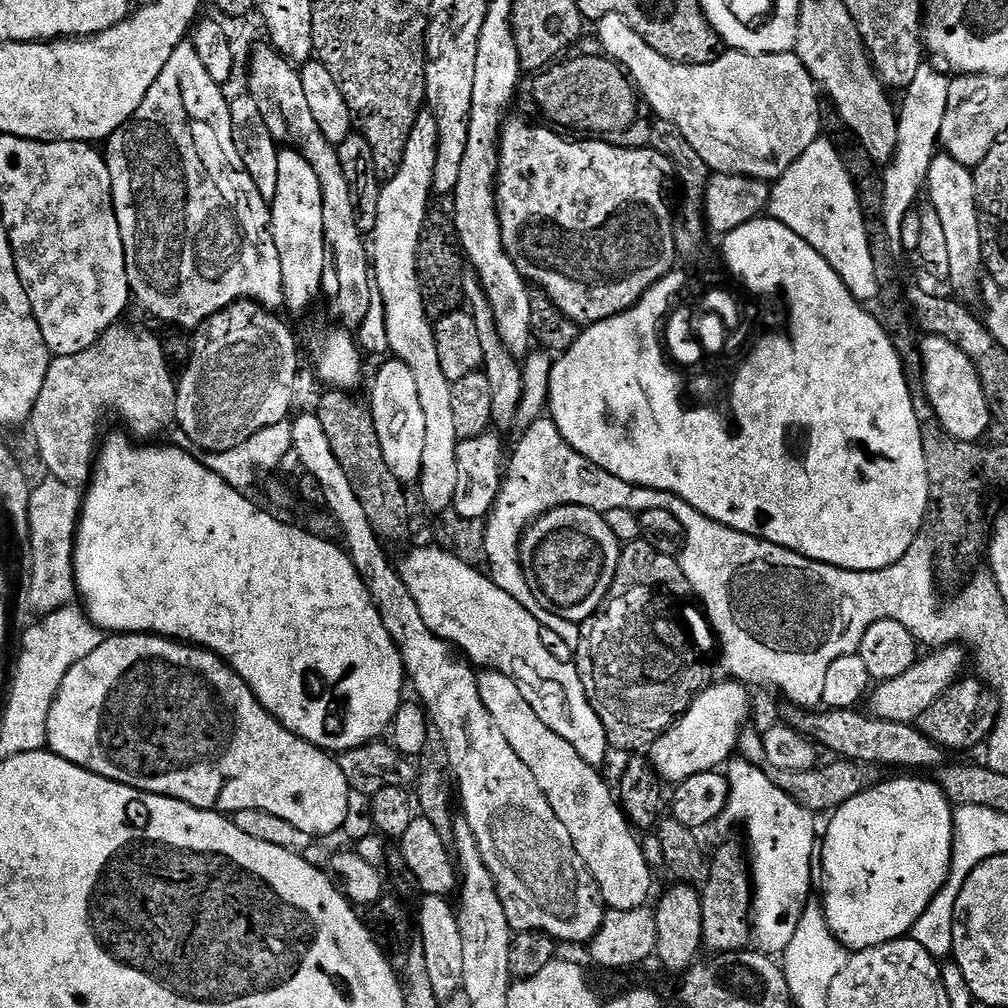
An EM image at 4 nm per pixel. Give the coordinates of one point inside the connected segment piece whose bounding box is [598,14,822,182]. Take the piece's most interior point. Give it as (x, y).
(748, 115)

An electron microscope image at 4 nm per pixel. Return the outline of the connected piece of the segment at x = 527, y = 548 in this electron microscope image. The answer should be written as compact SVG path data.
M567 504L543 512L529 524L520 537L520 565L528 579L534 598L550 614L583 625L591 621L608 599L610 586L615 582L622 545L620 539L606 526L601 513L586 506Z

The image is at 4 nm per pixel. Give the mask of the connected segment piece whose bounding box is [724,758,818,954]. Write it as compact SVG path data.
M736 758L727 768L728 804L724 807L724 816L733 816L738 823L744 824L744 832L748 835L746 852L750 857L752 878L752 940L755 947L765 954L783 954L786 946L790 946L790 941L794 939L794 929L798 922L802 922L802 910L806 910L806 902L814 892L812 855L818 852L818 832L816 836L816 824L812 821L815 819L813 813L803 808L791 794L780 789L763 767Z

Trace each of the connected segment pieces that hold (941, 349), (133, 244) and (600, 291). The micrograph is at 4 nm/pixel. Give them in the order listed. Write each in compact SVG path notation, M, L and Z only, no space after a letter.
M925 335L919 345L924 363L924 392L930 406L934 406L934 414L955 440L979 441L980 435L994 424L994 415L978 378L978 370L974 370L974 362L970 362L954 342L941 336Z
M185 42L174 50L169 62L158 75L158 80L150 87L146 98L137 112L127 124L121 126L106 141L106 159L112 183L112 205L118 218L118 230L122 234L124 253L126 254L126 274L131 295L149 312L168 324L177 324L180 328L195 330L204 320L217 315L223 308L229 307L238 300L252 300L269 310L284 308L284 291L282 290L282 262L278 262L278 246L274 246L272 237L272 213L269 201L258 194L258 186L254 186L254 178L246 174L246 166L242 166L242 158L238 158L238 150L234 146L234 134L230 122L232 105L229 97L224 97L225 89L210 78L206 66L202 66L201 49L195 48L191 42Z
M509 119L503 125L498 145L498 159L496 161L496 213L502 230L502 242L506 254L510 254L510 262L518 268L518 274L546 293L566 316L581 326L597 324L606 318L614 318L626 310L633 308L660 279L677 267L678 251L674 240L674 198L668 193L668 179L672 180L673 166L662 154L648 148L619 148L608 143L604 138L568 138L563 140L559 131L551 127L535 128L532 124L523 124L520 120Z

